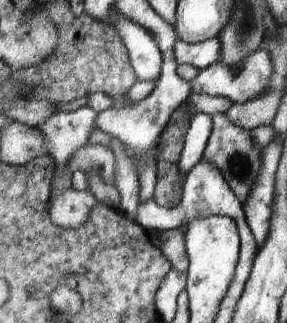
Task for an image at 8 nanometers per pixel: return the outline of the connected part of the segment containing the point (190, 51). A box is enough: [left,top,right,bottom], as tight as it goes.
[173,36,222,70]

